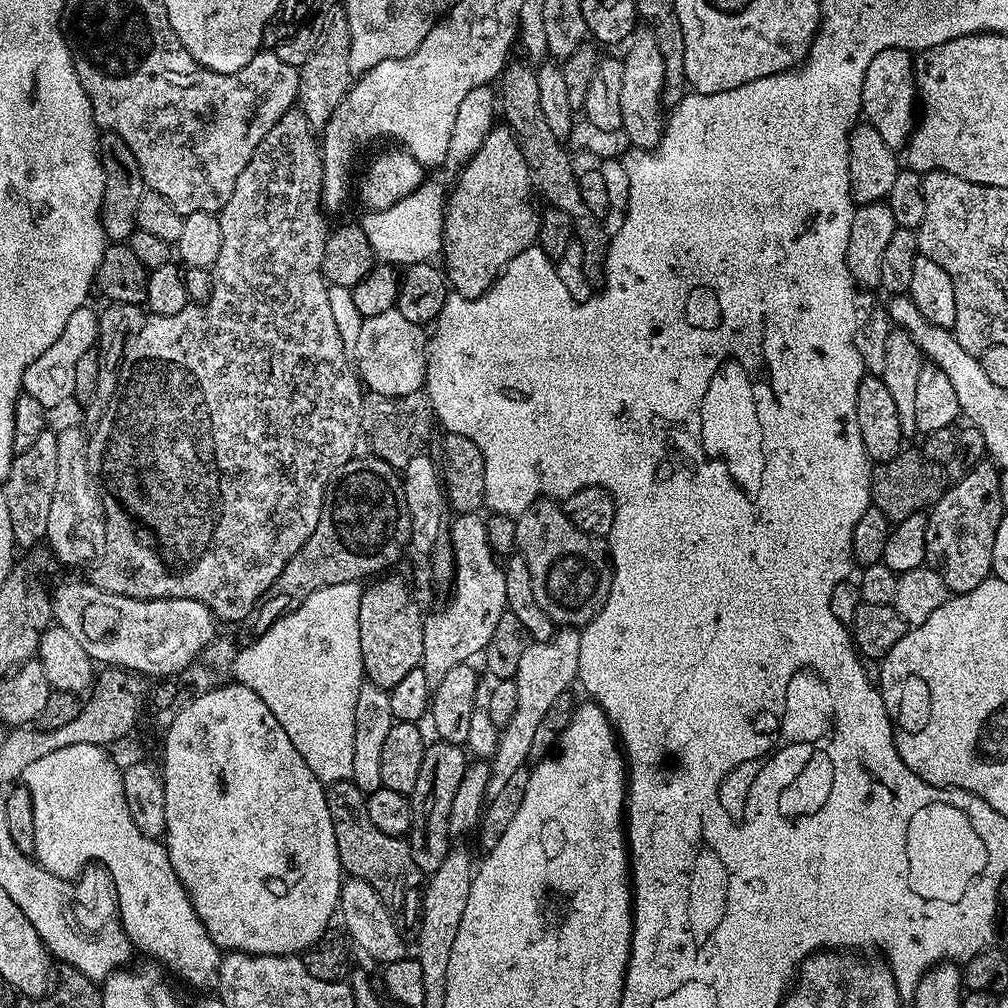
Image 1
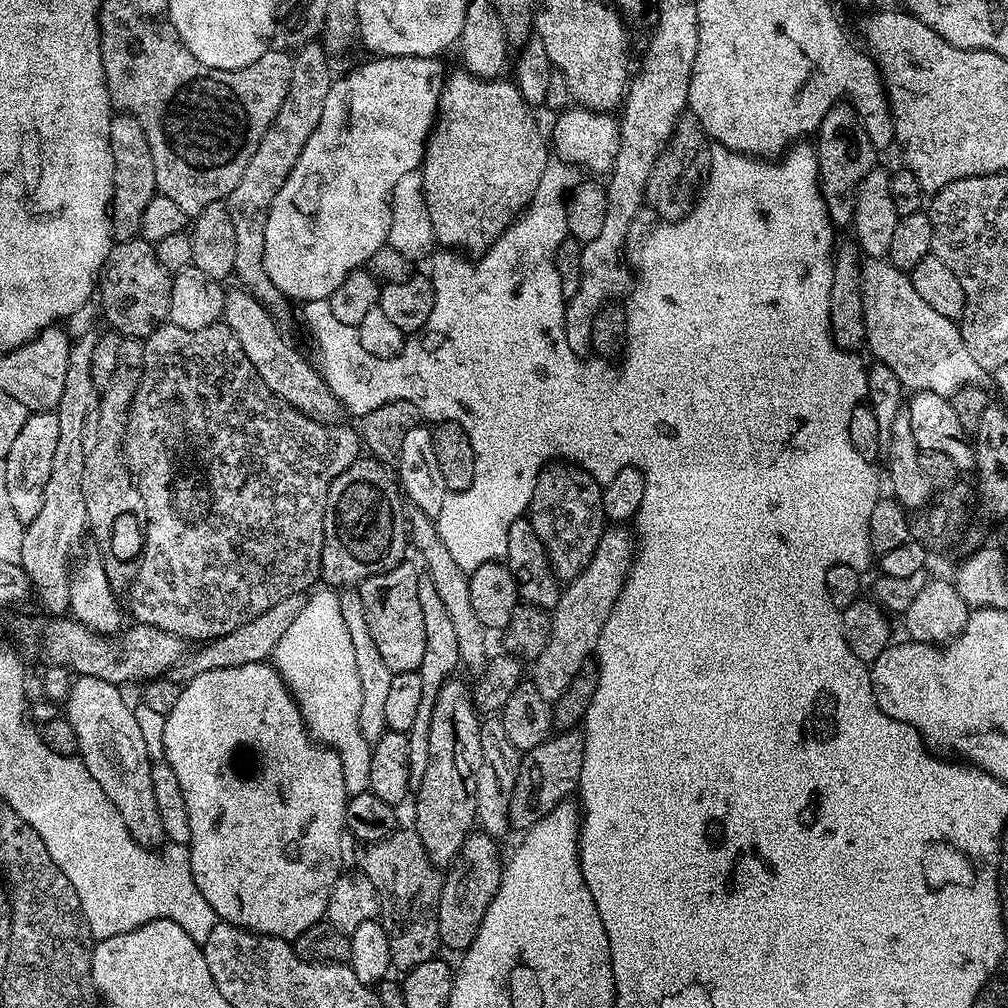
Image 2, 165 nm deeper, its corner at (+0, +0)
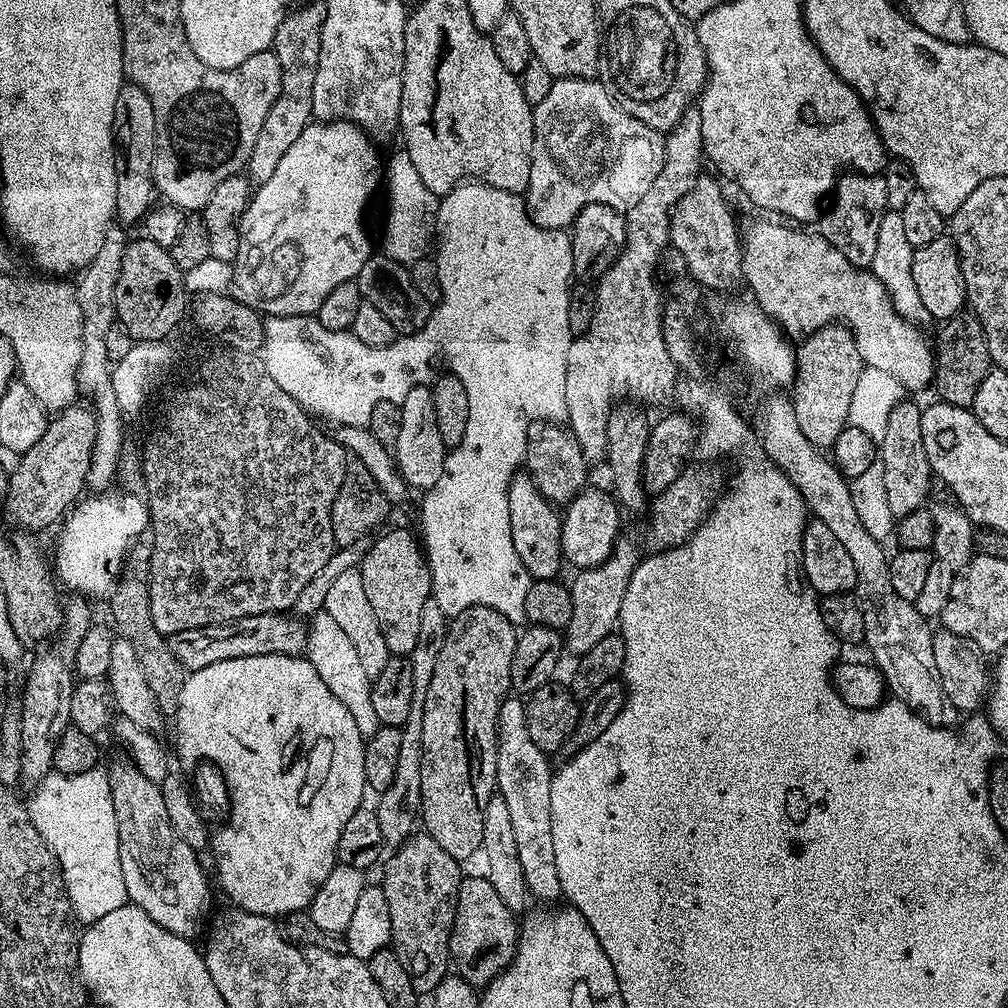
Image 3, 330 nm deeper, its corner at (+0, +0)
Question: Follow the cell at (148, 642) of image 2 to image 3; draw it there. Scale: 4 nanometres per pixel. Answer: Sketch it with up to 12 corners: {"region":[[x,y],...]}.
{"region":[[288,612],[182,630],[172,653],[189,673],[266,654],[299,656],[308,624]]}

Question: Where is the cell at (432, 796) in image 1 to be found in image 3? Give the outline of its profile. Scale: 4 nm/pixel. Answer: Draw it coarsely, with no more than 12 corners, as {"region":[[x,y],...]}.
{"region":[[451,617],[422,710],[422,828],[467,862],[517,625]]}

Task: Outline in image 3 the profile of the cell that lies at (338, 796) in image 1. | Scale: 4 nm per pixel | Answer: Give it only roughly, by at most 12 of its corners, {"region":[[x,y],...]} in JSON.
{"region":[[427,832],[388,860],[391,950],[417,990],[450,972],[462,879]]}

